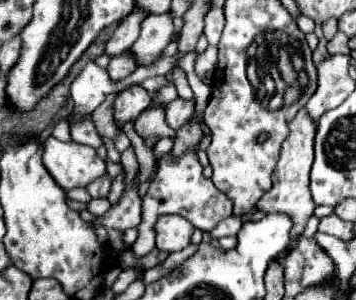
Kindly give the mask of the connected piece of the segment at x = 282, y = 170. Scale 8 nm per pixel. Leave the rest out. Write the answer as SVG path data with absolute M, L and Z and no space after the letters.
M302 109L298 111L298 115L294 117L294 121L290 121L290 135L286 137L284 145L282 145L282 153L278 159L278 165L272 173L272 189L268 193L264 193L264 197L256 203L256 211L262 211L266 215L270 213L282 213L288 215L292 219L292 231L290 231L290 243L288 247L276 257L276 261L280 263L294 247L294 243L300 239L300 235L304 233L304 227L308 223L308 219L314 213L314 201L310 195L310 167L314 161L314 133L316 133L316 125L312 123L312 119L308 119L308 113Z

